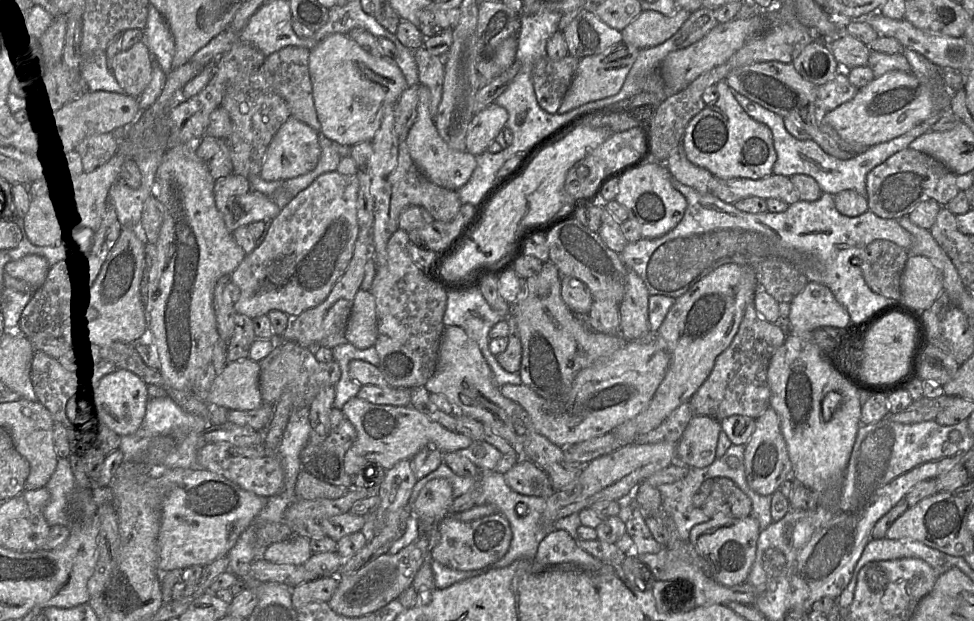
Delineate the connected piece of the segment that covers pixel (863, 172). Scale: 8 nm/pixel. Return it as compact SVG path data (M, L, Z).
M734 92L734 97L751 118L767 125L772 132L774 148L777 154L772 174L788 177L795 174L808 175L817 181L824 193L829 193L833 196L844 190L853 190L866 198L866 176L868 173L894 154L907 149L910 143L920 137L921 134L932 132L931 126L938 122L948 112L936 111L928 119L918 124L905 134L888 142L869 147L865 152L849 160L841 160L824 152L812 139L798 140L793 137L785 128L783 117L780 115L764 108L760 104L748 99L740 93Z

